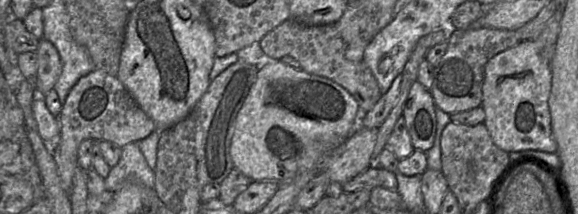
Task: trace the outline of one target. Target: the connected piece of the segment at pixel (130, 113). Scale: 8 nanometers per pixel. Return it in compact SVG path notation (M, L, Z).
M95 69L81 77L70 90L59 116L60 136L52 154L61 186L70 192L78 164L78 148L82 141L106 140L122 147L142 140L157 130L155 122L142 110L134 97L120 81L104 70Z

